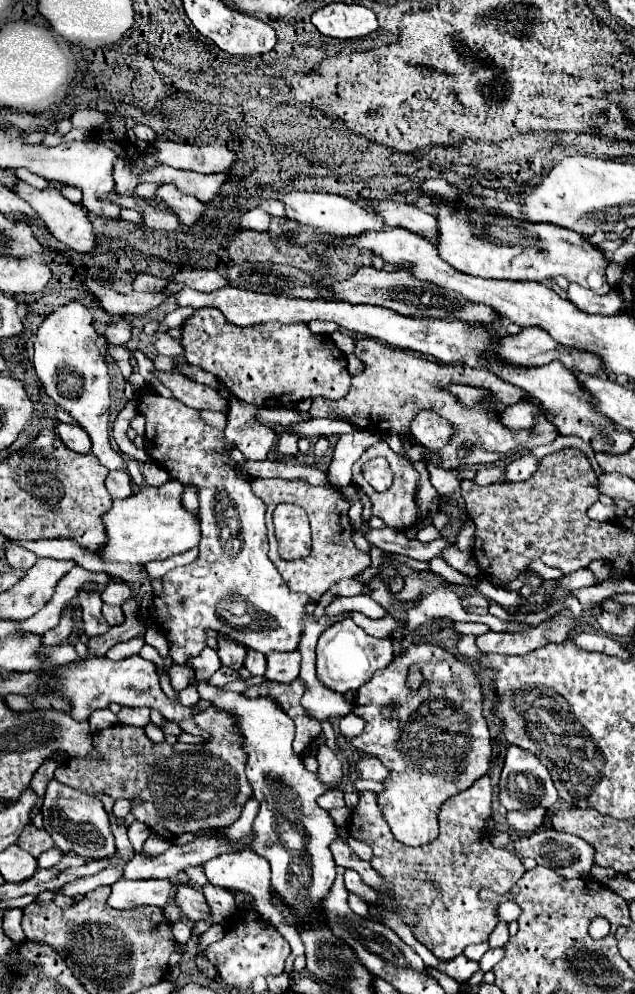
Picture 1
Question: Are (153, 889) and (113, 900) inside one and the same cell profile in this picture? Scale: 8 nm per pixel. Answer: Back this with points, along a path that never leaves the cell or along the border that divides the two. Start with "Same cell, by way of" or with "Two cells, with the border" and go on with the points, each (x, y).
Same cell, by way of (133, 893)

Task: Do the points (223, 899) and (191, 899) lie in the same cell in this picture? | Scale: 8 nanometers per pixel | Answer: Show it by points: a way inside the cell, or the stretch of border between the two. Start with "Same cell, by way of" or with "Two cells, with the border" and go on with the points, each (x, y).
Two cells, with the border (195, 923), (208, 920), (209, 915), (211, 913), (210, 906), (208, 905), (208, 902), (206, 901), (206, 898), (200, 888)

